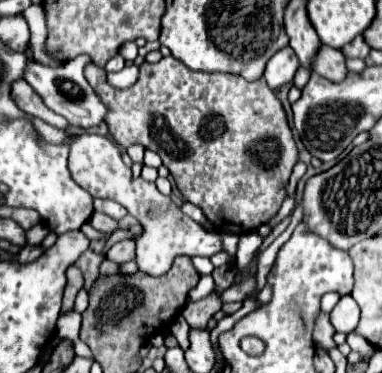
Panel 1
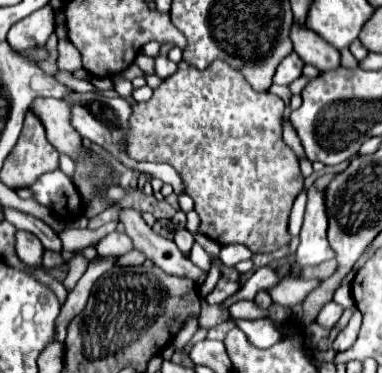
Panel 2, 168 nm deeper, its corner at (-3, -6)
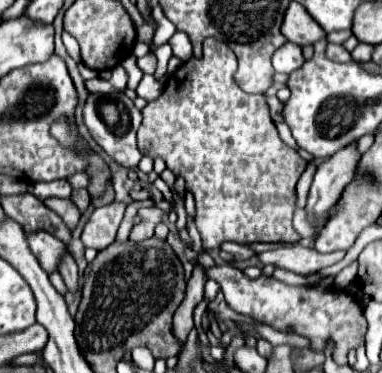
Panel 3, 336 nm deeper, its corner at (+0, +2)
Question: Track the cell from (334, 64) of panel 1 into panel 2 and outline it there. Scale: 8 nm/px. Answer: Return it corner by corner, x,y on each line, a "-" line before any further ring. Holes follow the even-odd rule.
293,24
291,42
293,52
297,52
305,64
313,64
321,72
335,70
339,66
337,48
331,48
331,44
327,44
321,36
315,36
315,32
311,32
307,26
299,28
299,24

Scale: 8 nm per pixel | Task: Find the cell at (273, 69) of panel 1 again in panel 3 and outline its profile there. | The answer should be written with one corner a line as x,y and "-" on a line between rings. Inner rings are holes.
286,42
286,44
284,44
280,50
276,50
274,56
272,56
272,66
274,66
276,72
286,72
286,74
290,74
290,72
298,70
302,64
304,64
302,48
296,46
296,44
290,44
290,42

